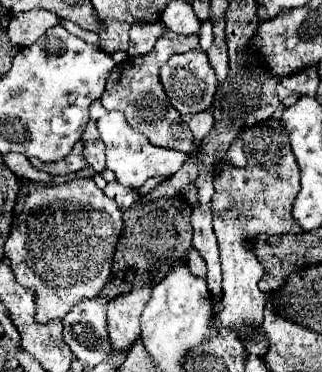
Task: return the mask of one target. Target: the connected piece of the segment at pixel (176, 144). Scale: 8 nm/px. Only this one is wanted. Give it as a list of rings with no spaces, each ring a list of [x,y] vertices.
[[[165,30],[163,38],[159,38],[159,42],[155,44],[155,50],[151,54],[127,58],[125,62],[117,64],[111,70],[111,74],[107,78],[107,84],[105,84],[105,92],[101,96],[103,108],[123,112],[129,126],[135,128],[137,132],[145,134],[153,146],[173,148],[173,150],[191,154],[191,146],[193,146],[191,130],[187,130],[183,126],[183,120],[181,120],[179,112],[173,106],[169,106],[167,96],[163,94],[163,88],[161,88],[161,82],[159,82],[159,70],[169,60],[169,56],[187,52],[191,48],[197,48],[197,44],[199,44],[197,36],[177,36],[175,32]]]

